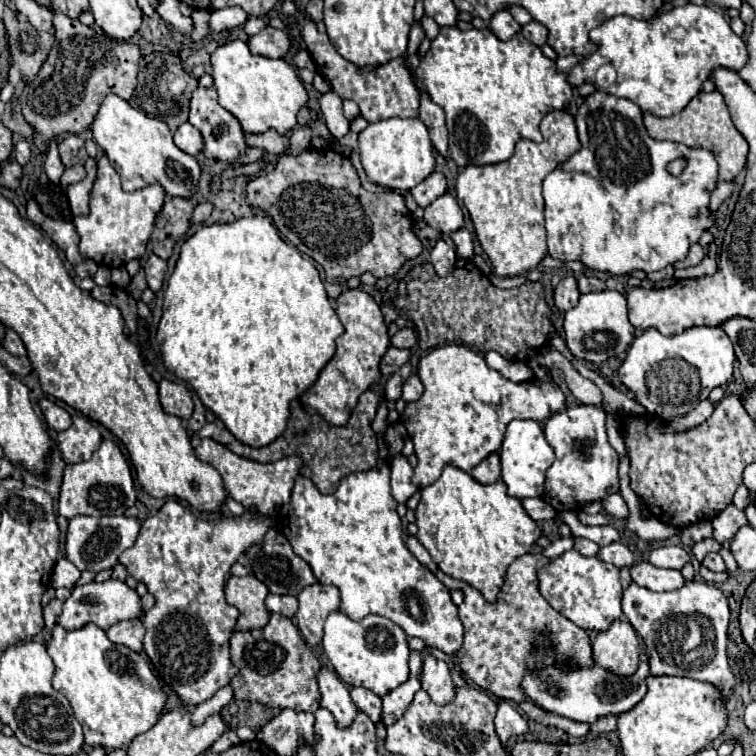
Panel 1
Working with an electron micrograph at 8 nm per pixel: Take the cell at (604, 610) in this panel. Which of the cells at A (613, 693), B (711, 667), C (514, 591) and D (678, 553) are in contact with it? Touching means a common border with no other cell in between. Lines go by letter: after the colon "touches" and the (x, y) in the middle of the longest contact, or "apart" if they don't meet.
A: apart
B: touches (620, 603)
C: touches (552, 605)
D: apart

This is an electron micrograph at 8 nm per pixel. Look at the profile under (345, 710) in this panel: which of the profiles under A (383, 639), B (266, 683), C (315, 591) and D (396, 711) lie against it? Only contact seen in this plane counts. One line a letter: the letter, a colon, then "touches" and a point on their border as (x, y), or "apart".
A: touches (338, 675)
B: touches (318, 685)
C: apart
D: apart

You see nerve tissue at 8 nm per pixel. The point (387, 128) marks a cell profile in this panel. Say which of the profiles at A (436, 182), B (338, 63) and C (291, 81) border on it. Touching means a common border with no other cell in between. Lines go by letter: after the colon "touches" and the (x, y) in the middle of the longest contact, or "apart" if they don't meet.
A: touches (421, 181)
B: touches (392, 117)
C: apart

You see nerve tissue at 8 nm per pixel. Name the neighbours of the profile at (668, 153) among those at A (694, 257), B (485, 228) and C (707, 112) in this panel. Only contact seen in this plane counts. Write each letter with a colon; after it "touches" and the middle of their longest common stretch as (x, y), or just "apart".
A: touches (687, 253)
B: touches (547, 175)
C: touches (682, 143)

